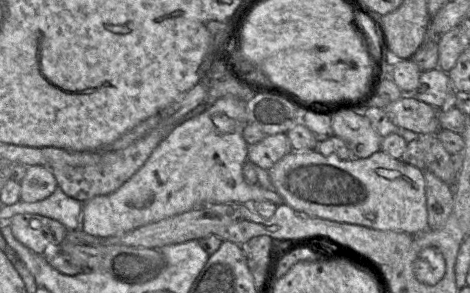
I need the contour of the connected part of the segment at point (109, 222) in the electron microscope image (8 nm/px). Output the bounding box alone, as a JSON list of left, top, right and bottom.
[80,95,281,239]

